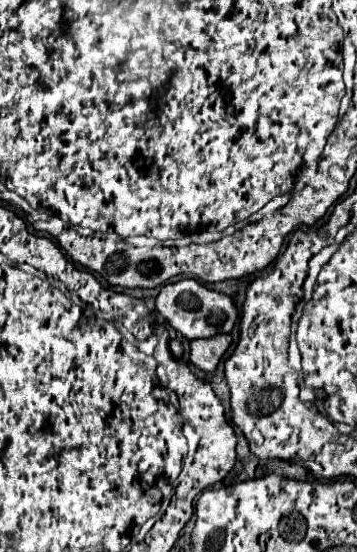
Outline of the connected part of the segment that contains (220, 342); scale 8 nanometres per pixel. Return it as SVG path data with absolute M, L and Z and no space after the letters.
M218 333L208 339L192 339L190 341L190 361L198 369L212 373L230 343L232 343L232 337L228 333Z

